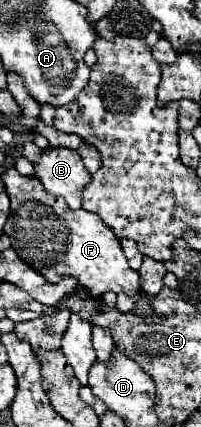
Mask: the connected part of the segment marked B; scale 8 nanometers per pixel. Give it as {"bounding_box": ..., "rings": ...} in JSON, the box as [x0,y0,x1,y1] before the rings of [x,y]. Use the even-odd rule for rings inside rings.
{"bounding_box":[34,148,88,210],"rings":[[[46,148],[42,150],[42,156],[38,162],[34,162],[34,176],[44,184],[46,192],[54,196],[62,196],[72,210],[80,208],[80,188],[88,184],[88,170],[82,164],[82,158],[76,150],[70,148]]]}

